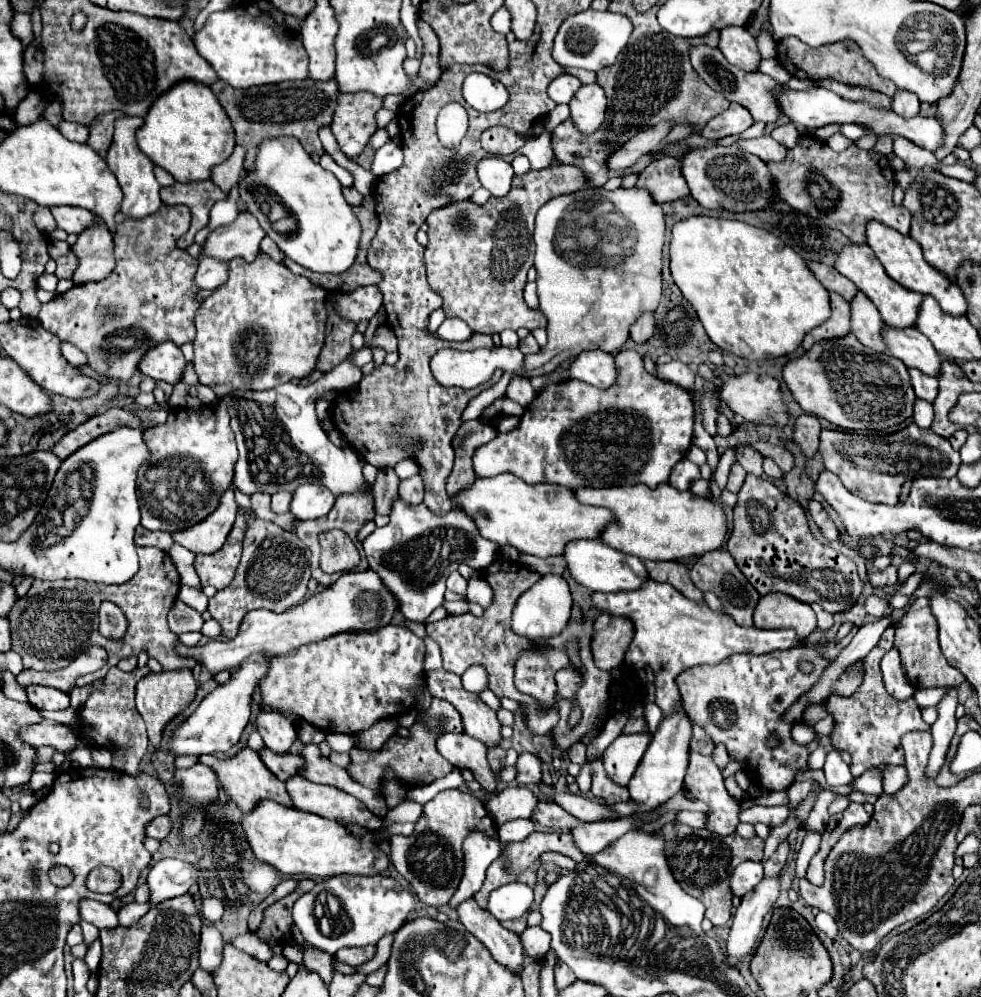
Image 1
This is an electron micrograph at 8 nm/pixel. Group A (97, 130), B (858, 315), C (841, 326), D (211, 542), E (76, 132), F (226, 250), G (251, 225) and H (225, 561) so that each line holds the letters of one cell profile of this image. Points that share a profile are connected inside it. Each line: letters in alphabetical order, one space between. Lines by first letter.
A
B
C
D
E
F G
H

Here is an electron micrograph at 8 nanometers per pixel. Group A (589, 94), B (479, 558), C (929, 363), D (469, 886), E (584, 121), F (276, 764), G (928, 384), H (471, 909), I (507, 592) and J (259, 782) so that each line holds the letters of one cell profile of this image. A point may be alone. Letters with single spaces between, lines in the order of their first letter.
A E
B
C
D
F
G
H
I
J

